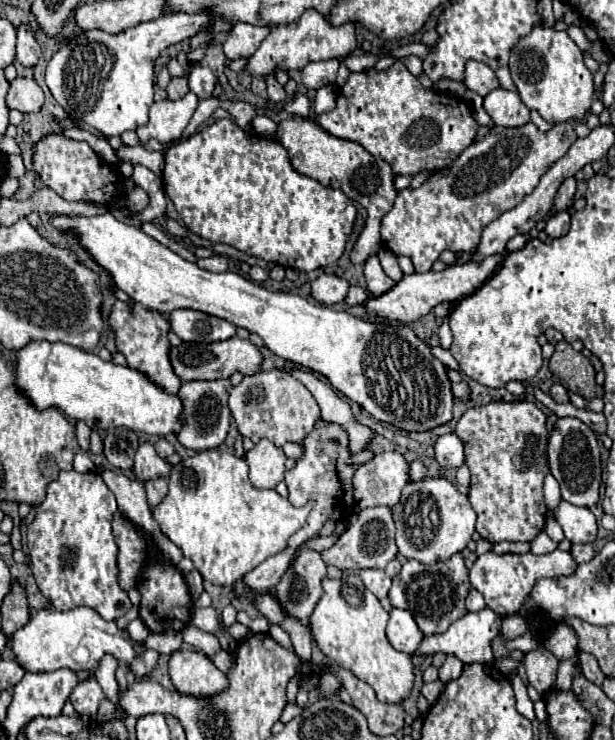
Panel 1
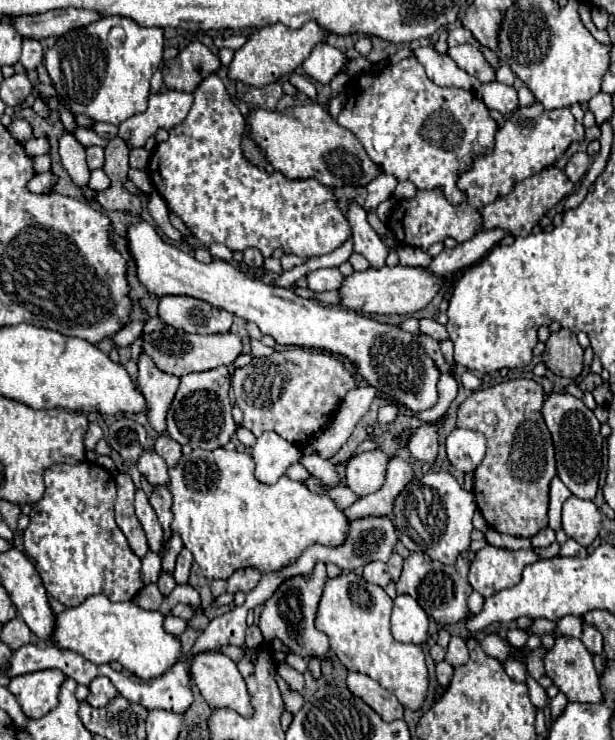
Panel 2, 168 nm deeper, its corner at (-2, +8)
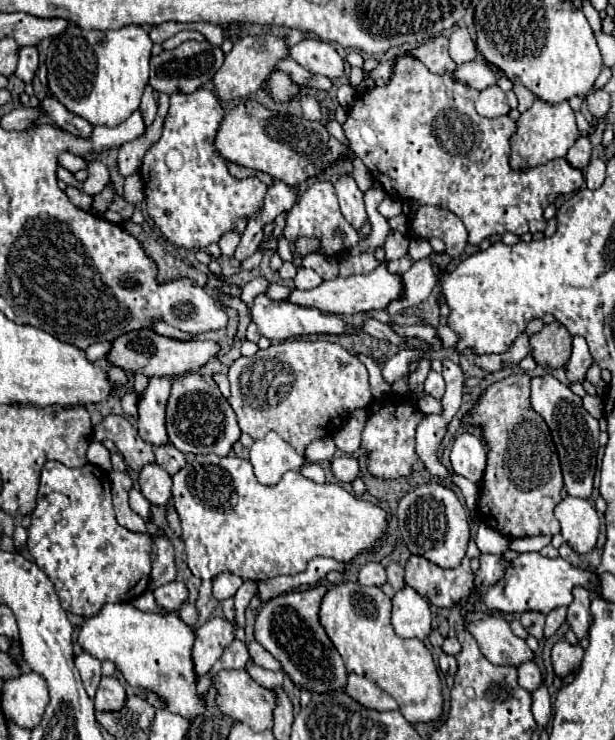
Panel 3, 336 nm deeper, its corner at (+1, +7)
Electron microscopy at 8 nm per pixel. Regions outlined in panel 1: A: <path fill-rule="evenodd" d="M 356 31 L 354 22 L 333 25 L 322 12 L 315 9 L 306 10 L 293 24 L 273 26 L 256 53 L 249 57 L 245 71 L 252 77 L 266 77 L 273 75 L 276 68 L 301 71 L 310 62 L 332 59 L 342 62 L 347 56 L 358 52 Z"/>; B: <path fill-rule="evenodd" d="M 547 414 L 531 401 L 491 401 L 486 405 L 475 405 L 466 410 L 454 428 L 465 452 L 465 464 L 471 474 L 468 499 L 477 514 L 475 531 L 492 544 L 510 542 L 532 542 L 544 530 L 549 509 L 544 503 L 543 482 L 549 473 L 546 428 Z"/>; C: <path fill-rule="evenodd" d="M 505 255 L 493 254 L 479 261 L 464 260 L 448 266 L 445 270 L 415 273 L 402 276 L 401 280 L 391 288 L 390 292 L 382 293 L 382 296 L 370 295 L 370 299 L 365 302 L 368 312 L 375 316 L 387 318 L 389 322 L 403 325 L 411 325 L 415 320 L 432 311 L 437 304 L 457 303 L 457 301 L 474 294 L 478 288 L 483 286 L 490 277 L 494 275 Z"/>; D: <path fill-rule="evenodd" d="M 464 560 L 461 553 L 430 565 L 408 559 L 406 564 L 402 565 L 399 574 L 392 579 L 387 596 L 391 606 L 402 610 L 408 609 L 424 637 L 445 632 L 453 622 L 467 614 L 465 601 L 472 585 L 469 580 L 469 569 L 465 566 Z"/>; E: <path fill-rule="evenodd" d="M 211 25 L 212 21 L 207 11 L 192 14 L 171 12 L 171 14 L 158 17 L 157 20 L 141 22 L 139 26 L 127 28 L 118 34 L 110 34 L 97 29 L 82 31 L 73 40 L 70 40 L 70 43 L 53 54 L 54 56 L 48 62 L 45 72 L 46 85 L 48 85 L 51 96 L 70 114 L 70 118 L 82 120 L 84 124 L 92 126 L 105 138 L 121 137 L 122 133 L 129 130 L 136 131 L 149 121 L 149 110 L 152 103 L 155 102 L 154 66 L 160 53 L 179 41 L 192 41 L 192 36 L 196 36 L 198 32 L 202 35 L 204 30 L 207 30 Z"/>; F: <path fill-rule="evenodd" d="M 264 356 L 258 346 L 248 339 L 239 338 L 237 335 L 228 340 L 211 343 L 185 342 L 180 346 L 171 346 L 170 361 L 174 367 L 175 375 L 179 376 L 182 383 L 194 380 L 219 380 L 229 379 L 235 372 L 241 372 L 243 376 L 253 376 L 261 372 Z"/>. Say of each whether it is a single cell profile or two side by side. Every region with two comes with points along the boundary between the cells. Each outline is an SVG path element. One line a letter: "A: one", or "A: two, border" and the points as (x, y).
A: one
B: one
C: one
D: one
E: one
F: one

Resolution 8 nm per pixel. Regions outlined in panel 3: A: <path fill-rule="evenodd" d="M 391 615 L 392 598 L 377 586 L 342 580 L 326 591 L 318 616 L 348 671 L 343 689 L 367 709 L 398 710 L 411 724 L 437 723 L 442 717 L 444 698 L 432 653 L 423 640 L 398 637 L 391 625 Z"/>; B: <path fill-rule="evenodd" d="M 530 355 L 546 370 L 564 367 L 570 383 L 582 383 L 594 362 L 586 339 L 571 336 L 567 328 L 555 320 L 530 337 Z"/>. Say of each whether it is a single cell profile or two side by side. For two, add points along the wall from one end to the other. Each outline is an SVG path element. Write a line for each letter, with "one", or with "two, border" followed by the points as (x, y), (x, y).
A: two, border (348, 673), (354, 672), (372, 680), (397, 703), (398, 710)
B: two, border (573, 336), (570, 356), (565, 367)

